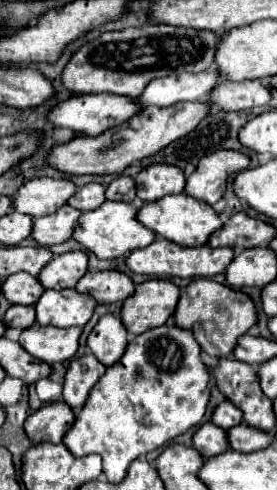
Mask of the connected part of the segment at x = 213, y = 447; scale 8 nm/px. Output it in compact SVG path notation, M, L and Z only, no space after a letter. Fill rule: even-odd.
M205 423L201 425L201 429L193 435L193 447L205 457L209 459L211 455L219 455L223 451L229 449L227 443L227 431L221 427L215 427L213 423Z

